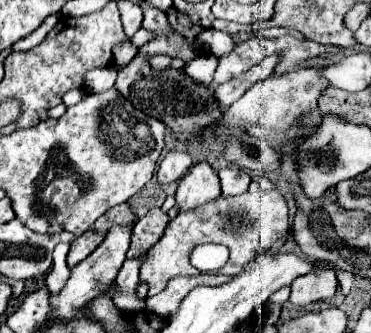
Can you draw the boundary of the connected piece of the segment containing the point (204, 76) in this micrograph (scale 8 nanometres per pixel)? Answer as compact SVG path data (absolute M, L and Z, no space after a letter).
M198 55L194 57L188 67L184 69L188 77L192 77L194 81L198 83L204 83L204 85L212 85L212 79L214 79L214 71L216 71L216 57L214 55Z

